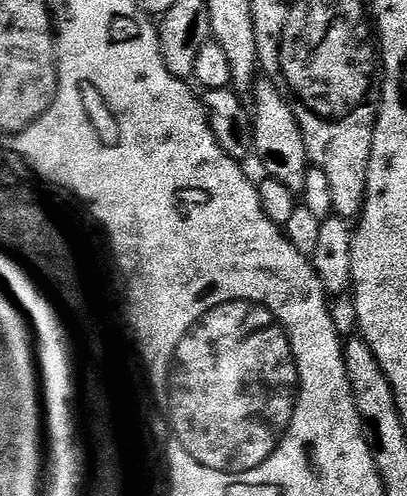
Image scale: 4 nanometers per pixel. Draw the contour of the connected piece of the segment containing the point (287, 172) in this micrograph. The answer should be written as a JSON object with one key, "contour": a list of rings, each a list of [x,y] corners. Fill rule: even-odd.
{"contour":[[[264,77],[257,78],[254,84],[255,91],[256,142],[254,151],[257,151],[268,162],[267,174],[271,178],[282,181],[291,191],[303,192],[310,160],[304,140],[304,130],[300,127],[297,112],[295,110],[292,112],[292,107],[288,104],[289,96],[283,90],[280,92],[270,80]]]}

